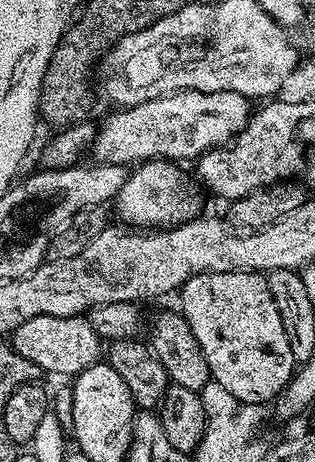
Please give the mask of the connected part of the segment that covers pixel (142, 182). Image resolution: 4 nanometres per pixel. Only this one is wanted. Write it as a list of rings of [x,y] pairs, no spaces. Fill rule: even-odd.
[[[166,158],[146,159],[133,166],[114,198],[119,222],[132,229],[163,229],[197,218],[201,214],[201,188],[196,188],[192,184],[193,176],[180,167],[183,166],[179,162]]]

